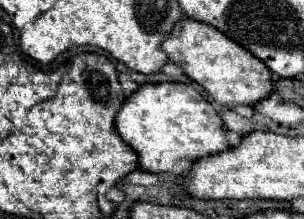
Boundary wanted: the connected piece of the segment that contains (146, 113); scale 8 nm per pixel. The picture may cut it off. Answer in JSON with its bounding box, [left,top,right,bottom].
[116,82,230,176]

